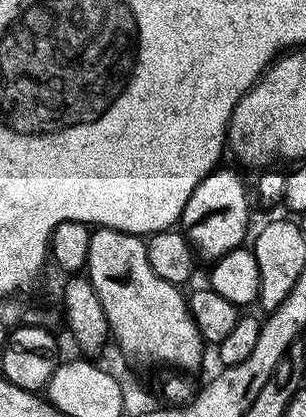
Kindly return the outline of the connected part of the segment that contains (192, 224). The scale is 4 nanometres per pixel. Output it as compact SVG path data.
M218 170L204 180L195 194L191 194L191 202L187 202L187 210L181 215L180 227L187 233L190 246L202 261L216 262L250 239L249 212L251 216L250 185L248 188L237 172Z

